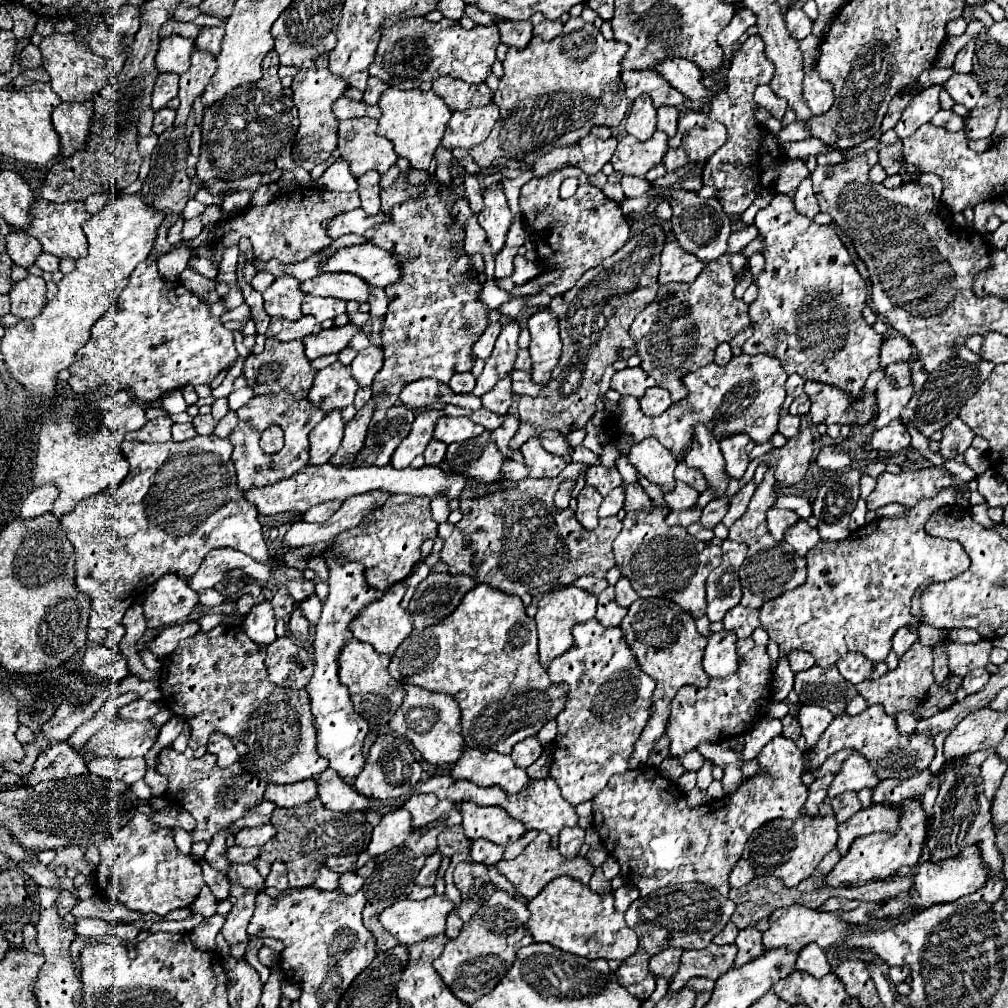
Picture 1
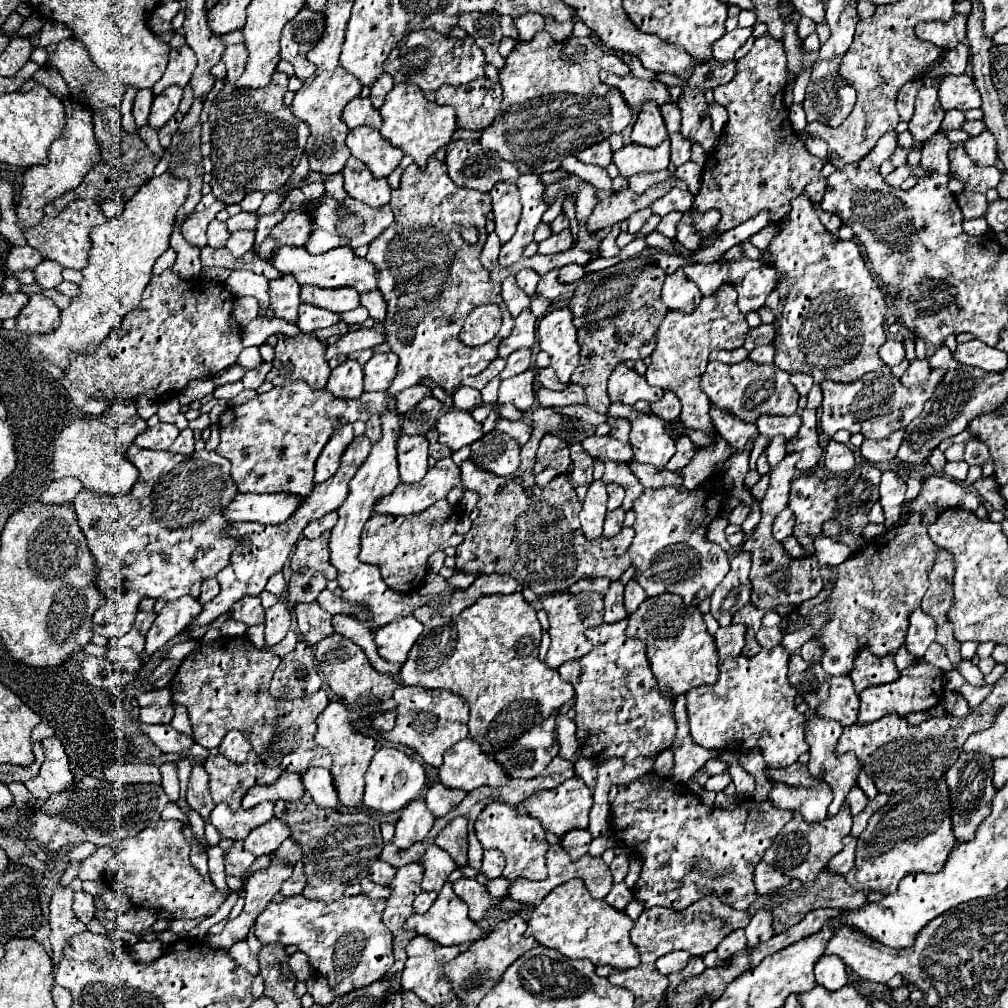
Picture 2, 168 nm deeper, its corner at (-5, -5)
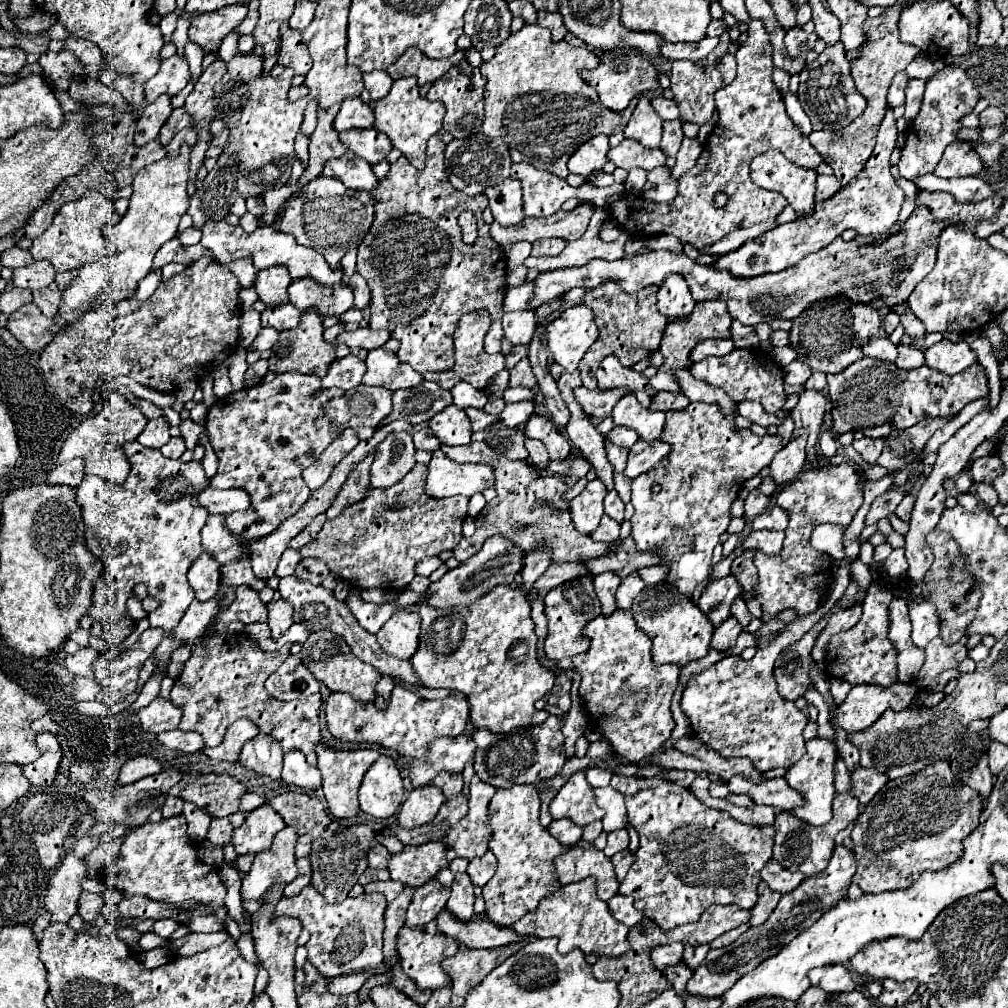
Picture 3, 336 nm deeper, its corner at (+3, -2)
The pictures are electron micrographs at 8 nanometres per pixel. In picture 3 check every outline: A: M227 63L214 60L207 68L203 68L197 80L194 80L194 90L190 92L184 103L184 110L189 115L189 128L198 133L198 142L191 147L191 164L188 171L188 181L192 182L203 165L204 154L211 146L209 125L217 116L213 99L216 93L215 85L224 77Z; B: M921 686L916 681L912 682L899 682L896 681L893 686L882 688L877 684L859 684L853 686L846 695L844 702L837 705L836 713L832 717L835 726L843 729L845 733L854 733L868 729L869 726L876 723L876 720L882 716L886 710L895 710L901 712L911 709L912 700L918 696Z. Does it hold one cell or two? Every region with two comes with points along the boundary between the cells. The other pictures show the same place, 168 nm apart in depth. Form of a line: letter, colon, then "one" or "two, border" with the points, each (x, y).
A: one
B: one

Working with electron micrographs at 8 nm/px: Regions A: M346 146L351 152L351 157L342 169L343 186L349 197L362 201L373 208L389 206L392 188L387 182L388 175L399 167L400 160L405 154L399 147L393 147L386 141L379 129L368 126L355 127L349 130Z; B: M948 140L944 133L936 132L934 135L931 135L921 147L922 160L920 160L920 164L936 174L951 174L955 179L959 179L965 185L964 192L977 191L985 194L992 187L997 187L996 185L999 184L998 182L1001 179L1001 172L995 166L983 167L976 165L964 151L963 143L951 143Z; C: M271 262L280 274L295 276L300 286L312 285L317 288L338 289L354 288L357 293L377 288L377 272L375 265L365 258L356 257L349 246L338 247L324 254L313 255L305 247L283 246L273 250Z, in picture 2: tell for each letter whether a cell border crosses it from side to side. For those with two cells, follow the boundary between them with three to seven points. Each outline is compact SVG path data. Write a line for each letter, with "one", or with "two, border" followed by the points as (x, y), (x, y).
A: two, border (351, 156), (358, 158), (374, 176), (384, 176), (386, 178)
B: two, border (952, 143), (948, 152), (949, 171), (951, 173)
C: one

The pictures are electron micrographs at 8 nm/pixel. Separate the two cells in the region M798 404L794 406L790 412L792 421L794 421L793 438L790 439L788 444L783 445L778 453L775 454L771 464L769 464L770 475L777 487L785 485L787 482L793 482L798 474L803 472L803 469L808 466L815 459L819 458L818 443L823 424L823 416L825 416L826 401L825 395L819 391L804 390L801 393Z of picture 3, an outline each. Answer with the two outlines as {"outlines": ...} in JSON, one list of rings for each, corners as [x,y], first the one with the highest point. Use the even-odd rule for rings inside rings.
{"outlines":[[[[804,390],[799,400],[789,417],[794,421],[793,437],[802,435],[807,437],[805,450],[807,450],[807,463],[810,465],[819,458],[817,446],[827,402],[823,393],[814,390]]],[[[805,435],[793,437],[775,454],[769,464],[769,476],[778,488],[787,482],[793,482],[793,479],[797,478],[803,469],[808,468],[806,446],[807,437]]]]}

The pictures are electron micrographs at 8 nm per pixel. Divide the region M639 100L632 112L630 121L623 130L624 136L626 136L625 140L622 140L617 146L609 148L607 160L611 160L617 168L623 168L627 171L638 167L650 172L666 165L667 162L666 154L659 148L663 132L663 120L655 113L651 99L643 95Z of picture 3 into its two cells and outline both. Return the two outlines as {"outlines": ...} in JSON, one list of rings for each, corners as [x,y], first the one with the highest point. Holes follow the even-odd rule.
{"outlines":[[[[643,95],[639,100],[623,130],[624,136],[645,148],[657,148],[662,137],[663,120],[655,113],[651,99]]],[[[625,138],[617,146],[609,148],[607,160],[627,171],[638,167],[650,172],[666,165],[667,156],[659,147],[645,148],[635,140]]]]}

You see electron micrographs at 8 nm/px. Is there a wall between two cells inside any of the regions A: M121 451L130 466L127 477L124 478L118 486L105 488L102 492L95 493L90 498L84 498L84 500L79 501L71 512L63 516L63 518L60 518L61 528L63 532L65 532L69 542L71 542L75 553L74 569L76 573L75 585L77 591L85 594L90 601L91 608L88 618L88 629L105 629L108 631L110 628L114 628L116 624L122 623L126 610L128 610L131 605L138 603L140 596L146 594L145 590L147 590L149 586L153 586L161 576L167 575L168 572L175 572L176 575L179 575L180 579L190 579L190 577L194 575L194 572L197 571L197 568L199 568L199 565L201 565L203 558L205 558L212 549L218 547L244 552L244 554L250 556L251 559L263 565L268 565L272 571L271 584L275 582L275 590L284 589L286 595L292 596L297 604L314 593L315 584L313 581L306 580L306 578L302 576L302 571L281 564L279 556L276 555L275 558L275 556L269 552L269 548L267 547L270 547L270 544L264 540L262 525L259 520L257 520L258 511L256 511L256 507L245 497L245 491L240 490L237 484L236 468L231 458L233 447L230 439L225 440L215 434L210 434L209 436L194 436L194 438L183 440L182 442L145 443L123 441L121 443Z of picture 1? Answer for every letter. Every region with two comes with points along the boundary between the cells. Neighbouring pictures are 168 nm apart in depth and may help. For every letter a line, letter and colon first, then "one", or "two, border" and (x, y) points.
A: one

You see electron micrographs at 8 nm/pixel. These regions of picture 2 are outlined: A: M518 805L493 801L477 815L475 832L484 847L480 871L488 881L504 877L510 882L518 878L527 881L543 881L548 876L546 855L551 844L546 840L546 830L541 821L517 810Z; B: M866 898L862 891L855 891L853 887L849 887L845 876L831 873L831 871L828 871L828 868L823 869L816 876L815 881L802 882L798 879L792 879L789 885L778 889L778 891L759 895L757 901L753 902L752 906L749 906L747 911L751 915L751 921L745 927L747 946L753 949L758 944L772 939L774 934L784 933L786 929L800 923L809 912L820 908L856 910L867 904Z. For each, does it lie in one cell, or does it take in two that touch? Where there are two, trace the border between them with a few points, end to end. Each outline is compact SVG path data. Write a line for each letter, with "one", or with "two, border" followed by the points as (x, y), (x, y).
A: two, border (485, 850), (487, 848), (496, 848), (503, 854), (504, 865), (501, 876)
B: two, border (752, 916), (765, 904), (771, 910), (772, 931), (774, 933)

